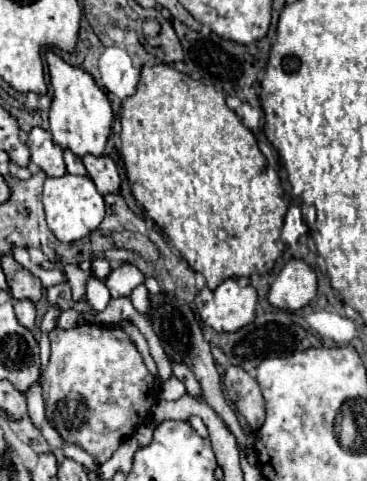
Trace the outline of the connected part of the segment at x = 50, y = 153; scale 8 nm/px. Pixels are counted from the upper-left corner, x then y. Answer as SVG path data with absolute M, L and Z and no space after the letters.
M32 128L28 134L28 148L32 162L40 166L48 176L66 174L66 164L62 158L62 148L52 142L52 134L44 128Z

